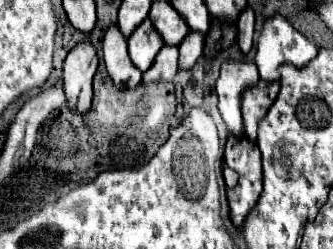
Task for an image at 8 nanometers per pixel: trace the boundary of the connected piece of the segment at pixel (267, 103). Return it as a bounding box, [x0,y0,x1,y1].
[242,80,280,142]

